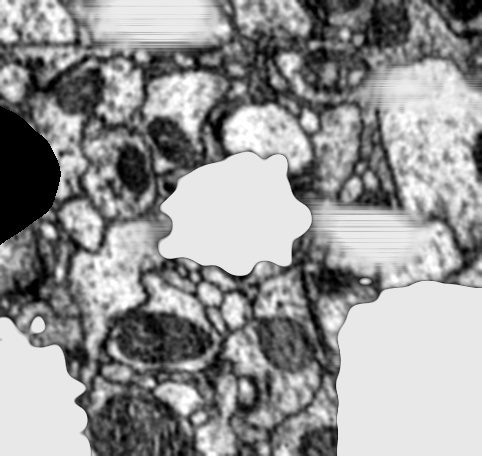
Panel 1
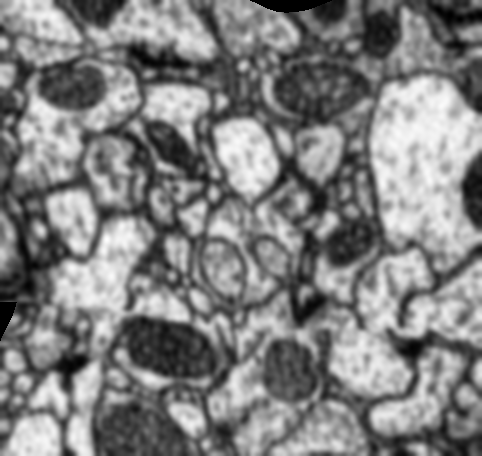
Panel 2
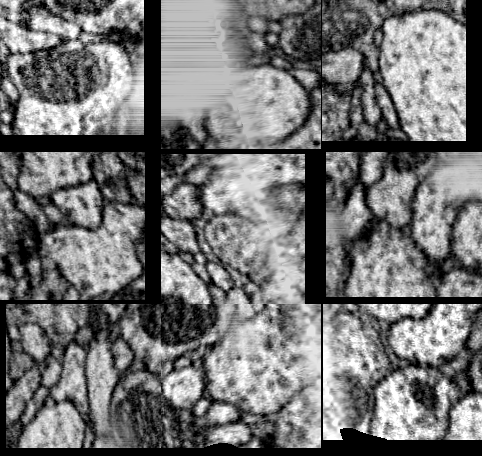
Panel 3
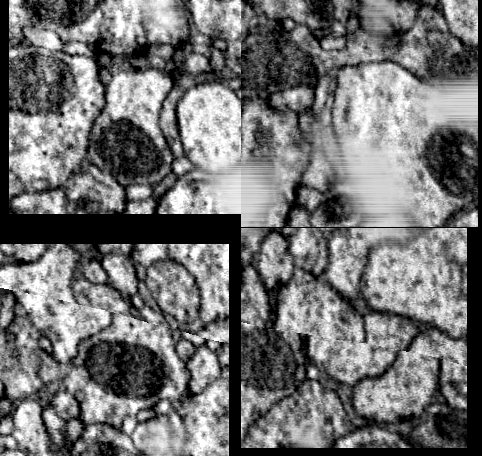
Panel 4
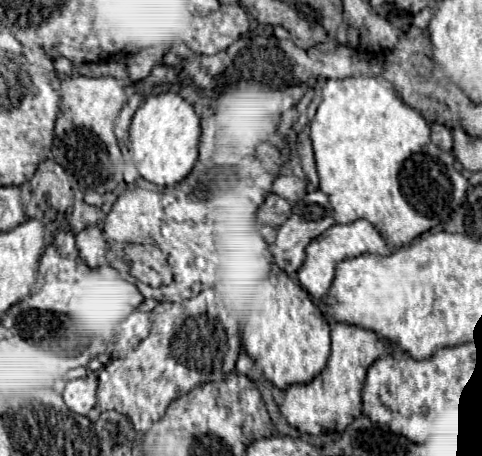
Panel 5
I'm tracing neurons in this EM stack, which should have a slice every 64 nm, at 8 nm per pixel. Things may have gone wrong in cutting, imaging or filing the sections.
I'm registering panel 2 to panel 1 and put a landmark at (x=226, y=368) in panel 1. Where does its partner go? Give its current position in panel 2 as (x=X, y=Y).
(x=233, y=392)

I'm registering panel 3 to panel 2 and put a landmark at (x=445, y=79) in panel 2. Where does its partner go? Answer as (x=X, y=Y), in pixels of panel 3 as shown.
(x=442, y=13)

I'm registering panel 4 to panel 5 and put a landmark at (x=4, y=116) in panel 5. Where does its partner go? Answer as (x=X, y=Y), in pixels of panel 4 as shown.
(x=41, y=121)

